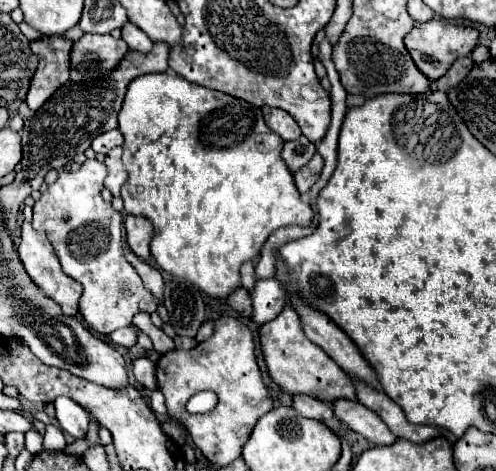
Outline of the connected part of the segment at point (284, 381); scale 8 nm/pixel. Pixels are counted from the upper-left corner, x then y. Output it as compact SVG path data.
M286 305L284 311L274 321L264 323L260 327L260 345L272 379L290 395L306 393L322 401L334 401L338 397L356 399L354 385L348 379L348 375L336 365L336 361L332 361L332 357L328 357L328 353L324 353L324 349L314 345L304 335L302 321L290 305Z

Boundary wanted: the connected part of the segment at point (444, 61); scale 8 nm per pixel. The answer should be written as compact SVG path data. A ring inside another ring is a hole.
M432 19L426 23L416 23L414 29L404 37L404 43L406 43L406 49L412 55L414 63L418 65L418 69L430 81L434 81L438 77L442 77L458 57L466 57L472 53L472 49L478 45L478 29L454 25L446 19Z

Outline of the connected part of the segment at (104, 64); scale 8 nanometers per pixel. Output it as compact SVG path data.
M84 35L74 43L70 79L86 81L106 75L128 53L128 45L112 35Z

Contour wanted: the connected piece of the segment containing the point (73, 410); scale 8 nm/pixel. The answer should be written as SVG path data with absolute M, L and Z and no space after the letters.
M58 397L54 401L54 407L56 407L56 419L66 433L70 433L76 439L86 435L90 415L88 411L84 411L84 407L80 407L76 401L68 397Z

